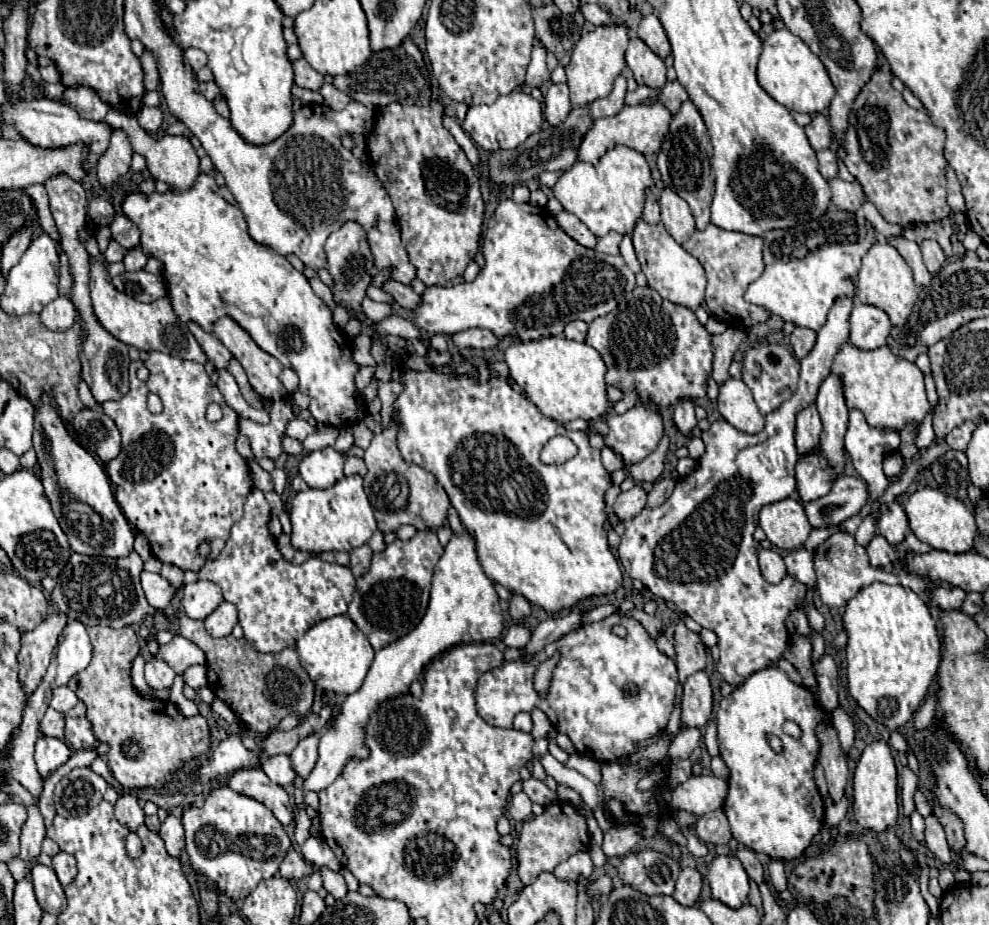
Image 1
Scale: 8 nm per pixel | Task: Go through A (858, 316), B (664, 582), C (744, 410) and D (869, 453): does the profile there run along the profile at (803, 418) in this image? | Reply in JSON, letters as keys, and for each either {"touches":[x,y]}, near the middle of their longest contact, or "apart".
{"A":"apart","B":{"touches":[795,426]},"C":"apart","D":"apart"}

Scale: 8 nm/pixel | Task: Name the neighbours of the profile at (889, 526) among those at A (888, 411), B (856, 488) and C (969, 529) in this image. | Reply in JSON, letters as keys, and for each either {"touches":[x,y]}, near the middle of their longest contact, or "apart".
{"A":"apart","B":"apart","C":{"touches":[906,515]}}

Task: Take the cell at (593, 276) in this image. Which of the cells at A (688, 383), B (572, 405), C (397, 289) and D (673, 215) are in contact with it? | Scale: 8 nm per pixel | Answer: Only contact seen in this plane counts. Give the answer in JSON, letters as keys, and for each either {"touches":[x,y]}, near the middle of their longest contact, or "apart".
{"A":{"touches":[616,306]},"B":{"touches":[538,338]},"C":{"touches":[417,304]},"D":"apart"}

